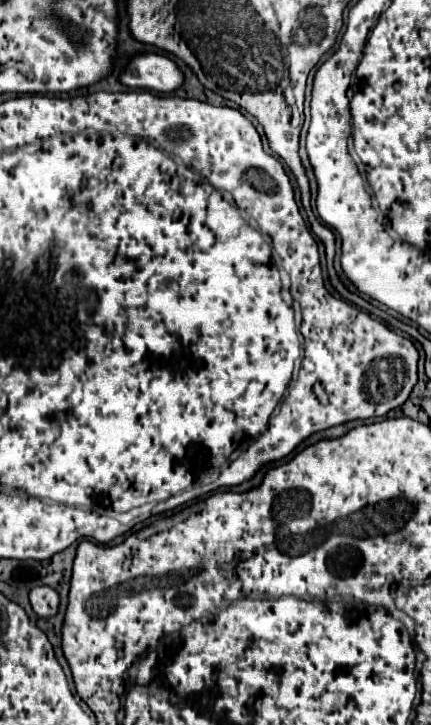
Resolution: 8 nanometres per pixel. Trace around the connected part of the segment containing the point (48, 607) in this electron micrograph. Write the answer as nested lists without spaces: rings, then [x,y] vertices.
[[[36,587],[30,591],[30,605],[38,617],[54,617],[60,599],[52,587]]]

